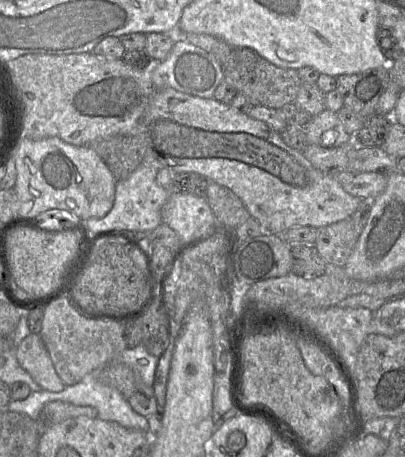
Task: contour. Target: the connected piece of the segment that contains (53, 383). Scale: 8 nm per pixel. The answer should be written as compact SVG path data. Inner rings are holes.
M30 333L18 346L16 358L33 380L44 390L61 392L66 385L57 374L39 334Z

